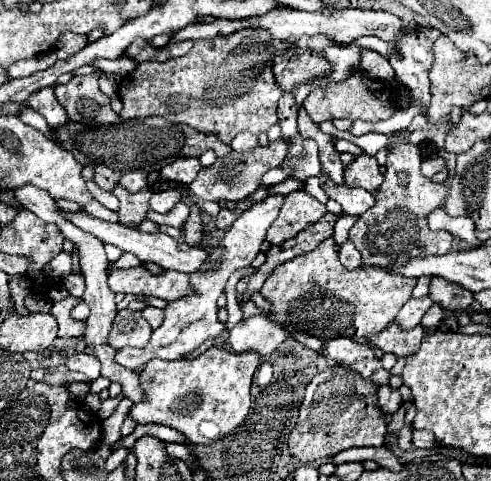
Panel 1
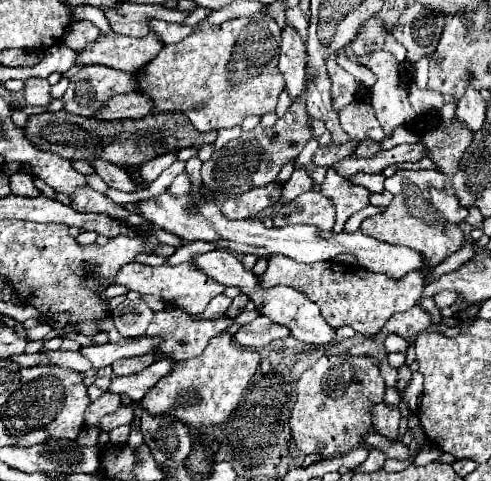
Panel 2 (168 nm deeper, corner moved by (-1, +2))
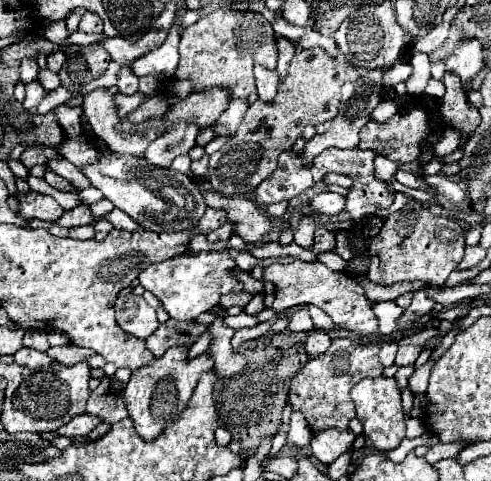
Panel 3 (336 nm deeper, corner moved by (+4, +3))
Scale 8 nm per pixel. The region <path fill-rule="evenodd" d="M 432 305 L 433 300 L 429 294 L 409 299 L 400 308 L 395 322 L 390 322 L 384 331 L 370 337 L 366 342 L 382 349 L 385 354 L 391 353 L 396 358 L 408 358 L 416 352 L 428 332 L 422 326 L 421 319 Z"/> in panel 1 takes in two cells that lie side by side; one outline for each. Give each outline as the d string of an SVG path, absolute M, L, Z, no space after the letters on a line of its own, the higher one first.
M429 294L425 297L411 298L400 308L398 316L395 317L395 323L405 329L411 329L421 324L421 319L427 309L433 305L433 300Z
M390 322L384 331L370 337L366 342L382 349L385 354L391 353L396 358L408 358L419 348L419 344L422 343L427 332L422 324L411 329L405 329L400 327L398 323Z

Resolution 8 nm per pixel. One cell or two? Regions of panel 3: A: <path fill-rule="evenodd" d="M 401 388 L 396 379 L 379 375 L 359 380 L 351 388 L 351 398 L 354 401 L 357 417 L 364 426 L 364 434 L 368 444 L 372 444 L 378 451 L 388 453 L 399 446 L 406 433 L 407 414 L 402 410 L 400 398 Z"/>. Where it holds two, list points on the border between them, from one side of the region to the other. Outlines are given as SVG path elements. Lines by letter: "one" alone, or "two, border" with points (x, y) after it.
A: one

